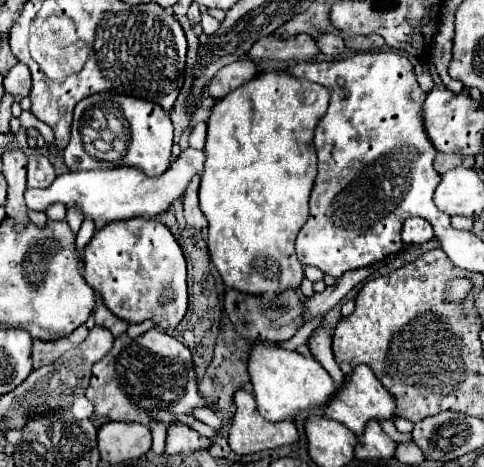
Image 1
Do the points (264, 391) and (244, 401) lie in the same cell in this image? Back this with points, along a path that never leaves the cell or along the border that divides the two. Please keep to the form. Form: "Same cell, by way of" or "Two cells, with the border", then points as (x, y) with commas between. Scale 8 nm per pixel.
Two cells, with the border (252, 393), (255, 396), (257, 409), (259, 410), (259, 413), (265, 419), (267, 419), (267, 421), (283, 422), (285, 419), (293, 419)

